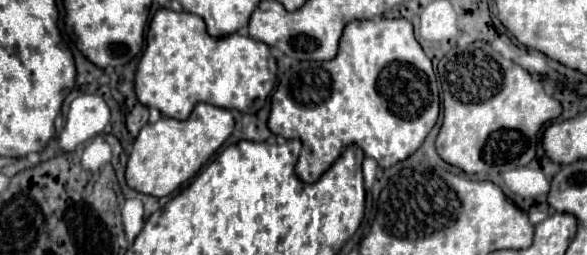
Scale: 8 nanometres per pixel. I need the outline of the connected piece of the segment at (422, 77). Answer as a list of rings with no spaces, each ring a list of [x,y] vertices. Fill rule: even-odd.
[[[381,18],[347,24],[339,42],[339,54],[333,60],[297,62],[285,70],[271,96],[269,130],[283,138],[299,138],[303,142],[295,172],[305,184],[313,184],[353,144],[357,144],[365,156],[377,160],[381,168],[395,166],[417,152],[437,118],[439,84],[431,60],[415,40],[413,24],[405,18]]]

